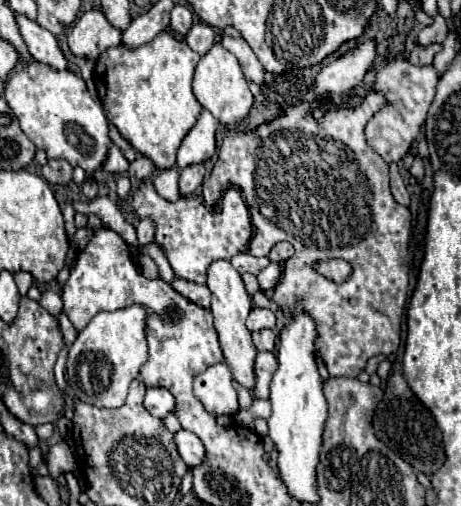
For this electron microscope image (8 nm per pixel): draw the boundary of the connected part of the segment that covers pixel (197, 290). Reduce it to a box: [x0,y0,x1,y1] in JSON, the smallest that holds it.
[171,278,211,308]

